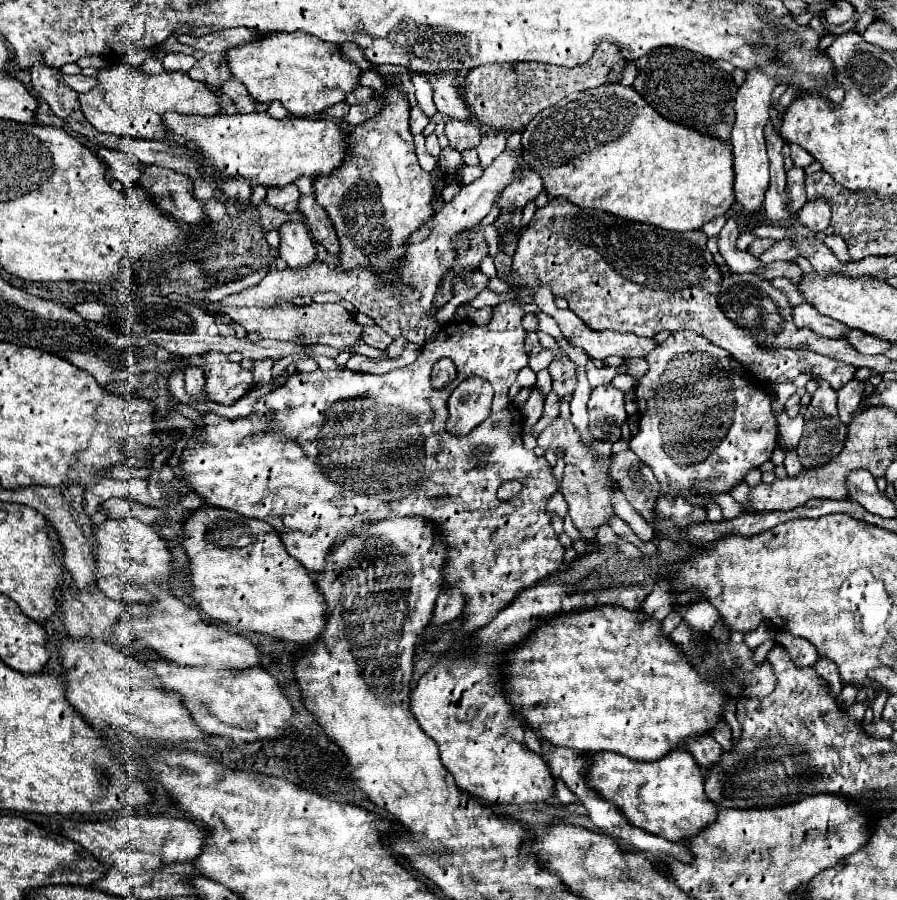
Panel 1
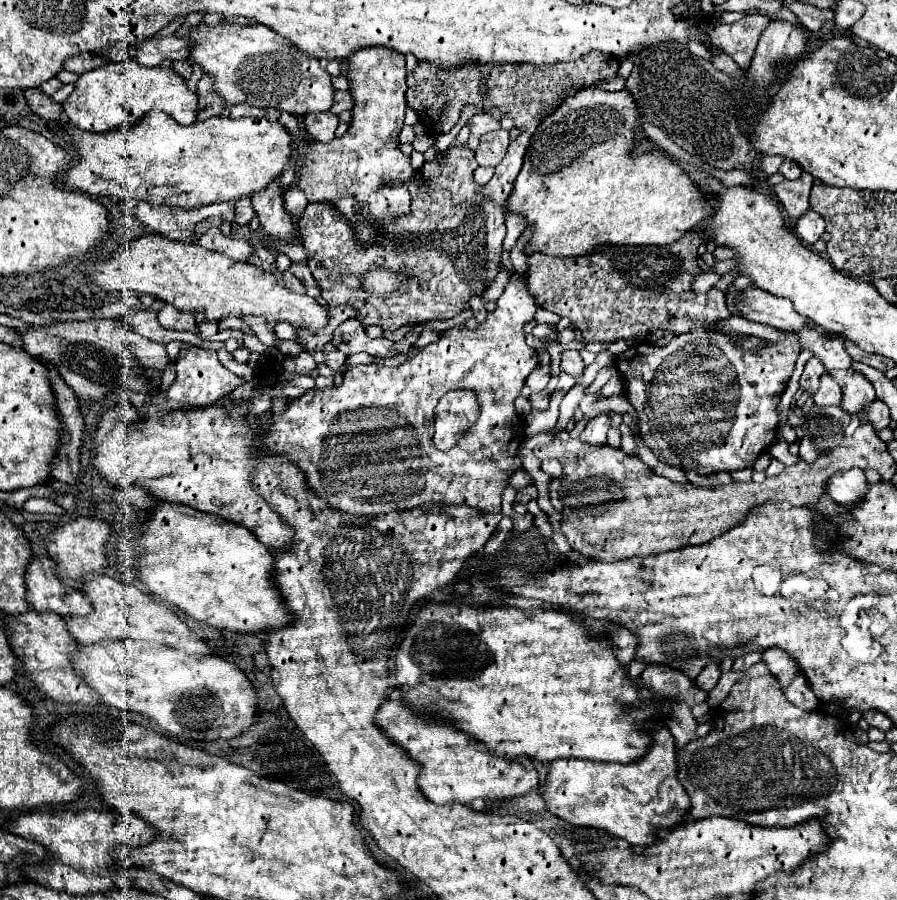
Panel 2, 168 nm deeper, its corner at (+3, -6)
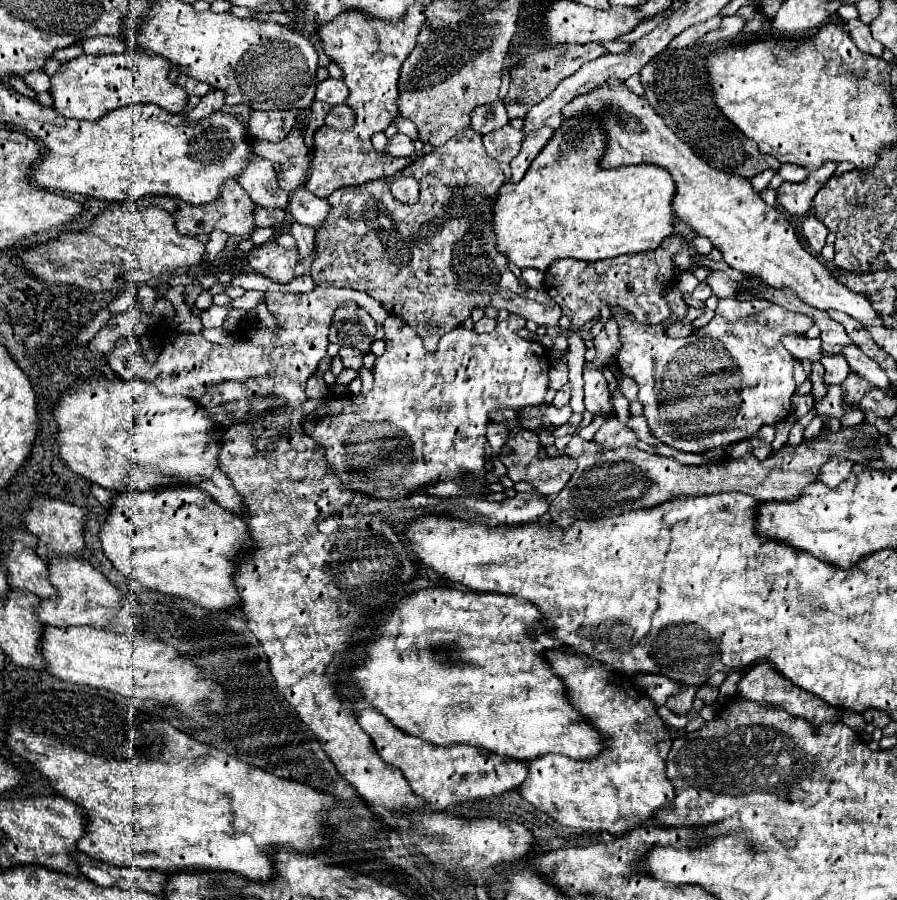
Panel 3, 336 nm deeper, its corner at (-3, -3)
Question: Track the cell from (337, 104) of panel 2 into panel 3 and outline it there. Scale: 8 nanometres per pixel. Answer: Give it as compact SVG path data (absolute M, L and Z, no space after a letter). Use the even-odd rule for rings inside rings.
M327 78L327 80L317 84L317 96L315 98L335 106L335 104L343 104L347 100L347 94L349 94L349 88L343 80Z

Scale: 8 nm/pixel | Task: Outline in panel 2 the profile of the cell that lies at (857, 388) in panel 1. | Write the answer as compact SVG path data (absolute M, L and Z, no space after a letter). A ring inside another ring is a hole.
M821 375L821 385L813 395L815 405L839 405L841 403L841 389L839 385L827 375Z

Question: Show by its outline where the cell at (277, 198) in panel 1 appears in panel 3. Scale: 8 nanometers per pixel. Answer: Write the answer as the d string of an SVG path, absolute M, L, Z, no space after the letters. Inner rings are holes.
M299 186L289 198L289 214L307 226L321 226L323 218L327 216L329 202L325 198L317 198L305 186Z

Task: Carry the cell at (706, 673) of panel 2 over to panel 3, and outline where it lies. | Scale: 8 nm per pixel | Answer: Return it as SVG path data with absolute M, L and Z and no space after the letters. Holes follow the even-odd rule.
M703 684L703 686L697 688L697 698L701 698L705 704L713 704L717 700L717 696L719 696L719 688L717 686Z

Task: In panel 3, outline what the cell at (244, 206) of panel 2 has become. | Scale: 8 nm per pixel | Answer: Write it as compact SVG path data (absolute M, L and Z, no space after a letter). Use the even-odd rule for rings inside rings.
M255 208L255 226L281 226L285 220L285 212L283 210L263 210L263 208Z

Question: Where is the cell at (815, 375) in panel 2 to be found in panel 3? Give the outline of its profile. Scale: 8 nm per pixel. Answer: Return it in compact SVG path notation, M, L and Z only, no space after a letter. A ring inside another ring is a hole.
M787 334L783 336L783 344L787 344L787 350L797 356L797 360L809 360L809 362L819 362L823 358L823 348L821 340L799 336L799 334Z

